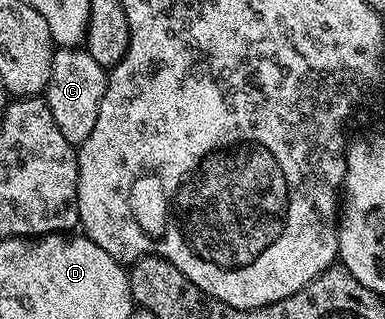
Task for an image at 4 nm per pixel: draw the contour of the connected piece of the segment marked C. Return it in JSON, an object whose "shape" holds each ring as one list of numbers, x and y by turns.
{"shape":[[62,47,53,50,50,81,46,88,46,102,50,113,54,113,54,121,58,129,62,129,62,137,73,145,79,145,90,137,94,129,94,121,98,121,98,105,102,105,102,97,106,93,109,72,86,49,80,47]]}

